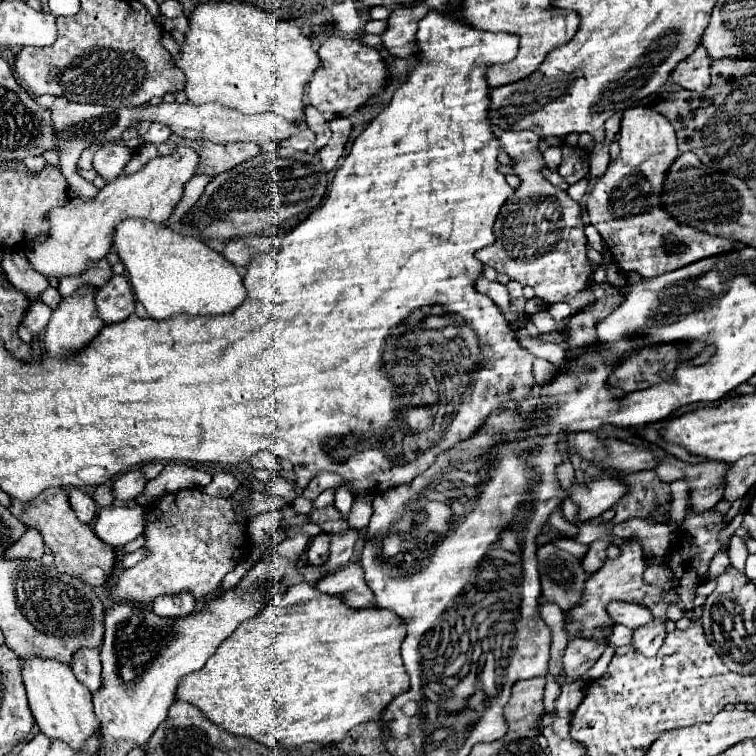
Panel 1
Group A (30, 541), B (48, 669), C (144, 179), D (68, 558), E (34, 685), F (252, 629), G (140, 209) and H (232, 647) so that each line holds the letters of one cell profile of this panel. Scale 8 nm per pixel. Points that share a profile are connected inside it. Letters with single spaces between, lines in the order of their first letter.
A
B E
C G
D
F H

